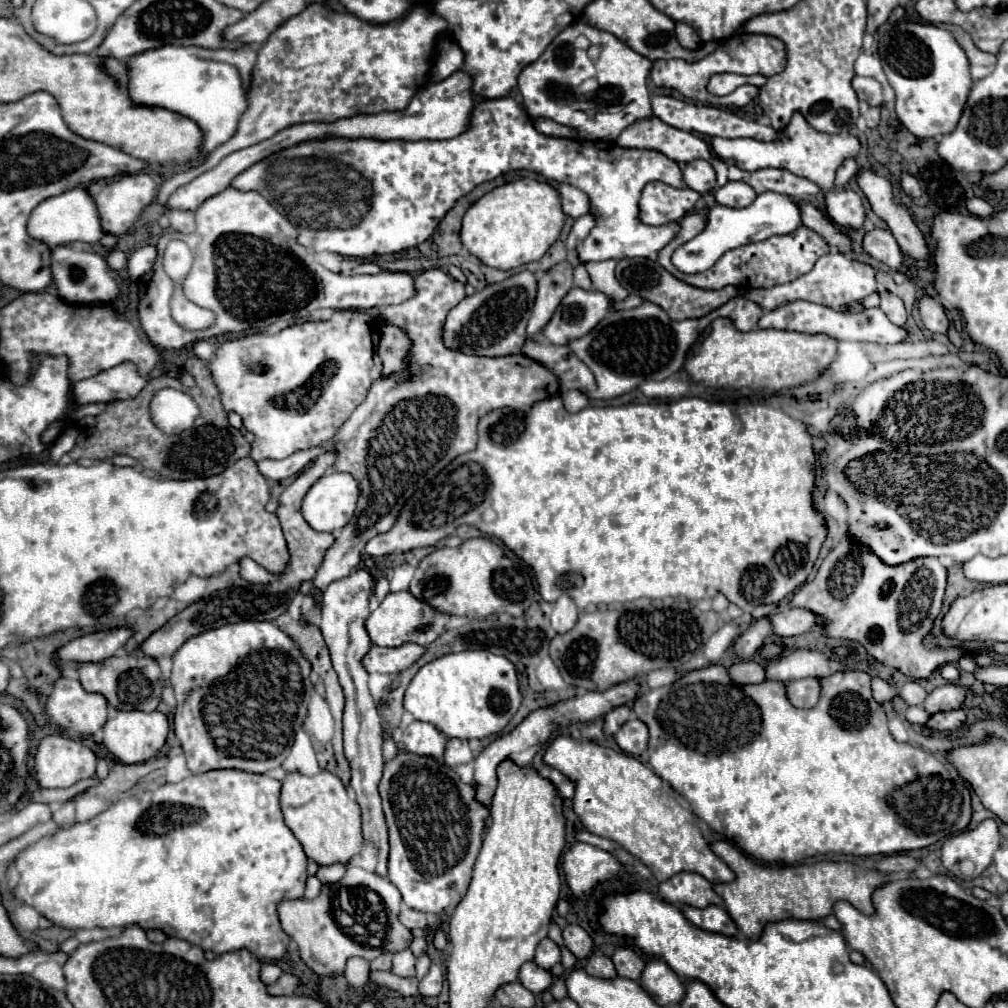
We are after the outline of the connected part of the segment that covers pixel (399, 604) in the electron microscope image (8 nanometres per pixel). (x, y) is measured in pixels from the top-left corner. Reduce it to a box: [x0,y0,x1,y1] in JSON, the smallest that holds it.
[366,591,450,647]

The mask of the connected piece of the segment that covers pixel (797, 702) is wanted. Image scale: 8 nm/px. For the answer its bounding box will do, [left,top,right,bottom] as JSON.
[786,679,820,707]

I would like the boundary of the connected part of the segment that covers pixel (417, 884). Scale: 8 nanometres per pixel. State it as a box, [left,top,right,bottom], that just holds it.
[380,753,490,915]

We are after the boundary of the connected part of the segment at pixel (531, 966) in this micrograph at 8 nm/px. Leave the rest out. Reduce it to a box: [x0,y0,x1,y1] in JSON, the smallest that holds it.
[518,961,552,995]

